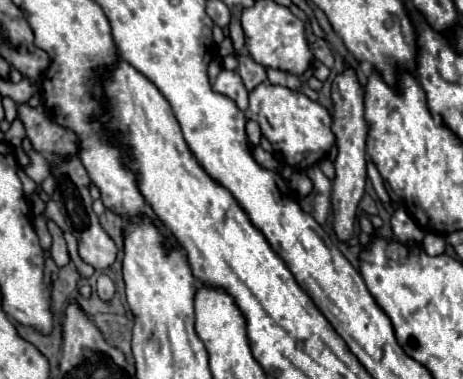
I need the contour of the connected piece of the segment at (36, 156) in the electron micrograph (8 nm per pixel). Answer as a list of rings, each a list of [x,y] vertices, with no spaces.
[[[28,138],[23,140],[22,148],[30,158],[30,164],[23,170],[37,185],[40,185],[50,175],[50,163],[32,148]]]

